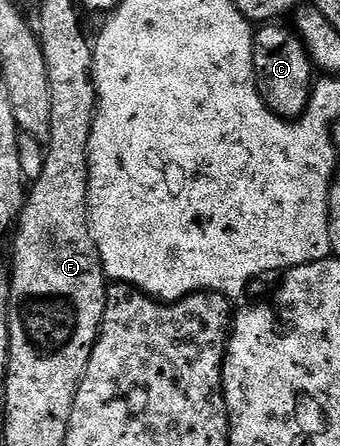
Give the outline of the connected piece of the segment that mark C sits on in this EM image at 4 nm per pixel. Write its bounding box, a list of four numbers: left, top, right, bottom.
[253,22,315,120]

